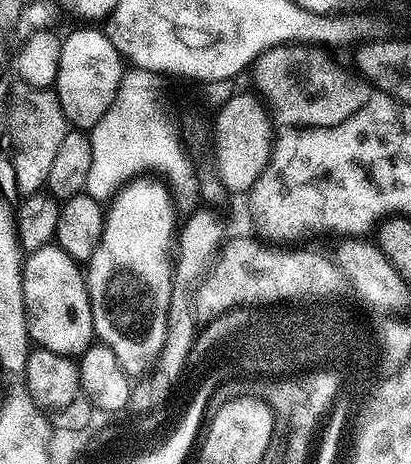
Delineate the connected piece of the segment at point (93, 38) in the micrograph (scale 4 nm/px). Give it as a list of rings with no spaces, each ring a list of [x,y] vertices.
[[[77,26],[73,33],[61,42],[59,54],[59,74],[55,91],[59,98],[59,106],[63,106],[63,114],[70,125],[77,130],[92,130],[107,114],[111,102],[121,85],[123,75],[123,58],[115,46],[105,37],[104,31],[97,26]]]

